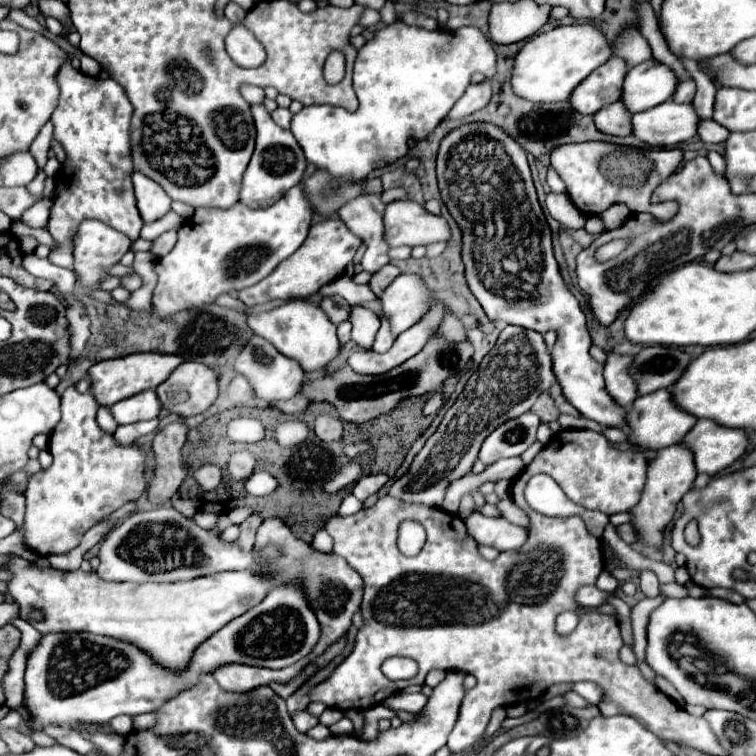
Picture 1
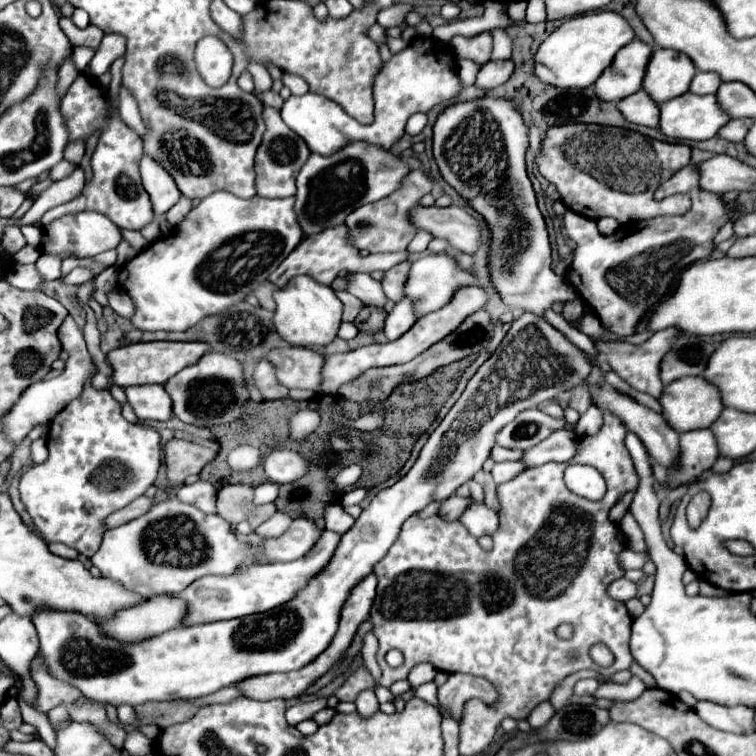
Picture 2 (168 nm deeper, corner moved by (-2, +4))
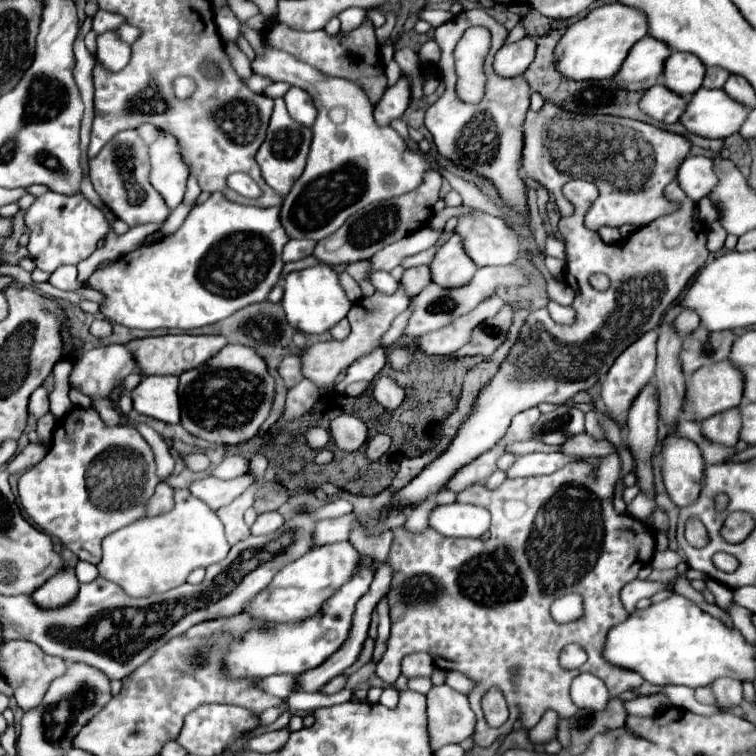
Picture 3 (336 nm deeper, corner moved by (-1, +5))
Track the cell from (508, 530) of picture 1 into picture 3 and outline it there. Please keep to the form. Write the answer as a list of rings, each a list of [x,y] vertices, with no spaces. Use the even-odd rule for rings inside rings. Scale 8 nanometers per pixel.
[[[446,504],[430,514],[430,526],[444,536],[480,538],[490,528],[490,512],[474,504]]]

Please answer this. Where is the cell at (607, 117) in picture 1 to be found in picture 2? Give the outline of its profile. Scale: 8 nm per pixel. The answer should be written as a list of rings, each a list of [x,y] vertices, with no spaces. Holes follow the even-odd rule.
[[[637,91],[631,97],[619,101],[617,105],[619,109],[623,109],[627,121],[635,125],[645,125],[645,127],[659,125],[659,103],[655,103],[645,91]]]

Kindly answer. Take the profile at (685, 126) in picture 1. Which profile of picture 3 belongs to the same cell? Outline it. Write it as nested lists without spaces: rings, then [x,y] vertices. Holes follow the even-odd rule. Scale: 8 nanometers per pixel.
[[[700,88],[688,96],[680,124],[702,138],[726,138],[740,130],[750,108],[730,100],[724,90]]]

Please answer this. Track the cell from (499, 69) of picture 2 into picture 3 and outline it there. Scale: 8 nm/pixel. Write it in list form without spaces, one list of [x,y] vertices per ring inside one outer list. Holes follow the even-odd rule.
[[[522,38],[514,44],[506,44],[496,52],[494,72],[506,78],[520,76],[534,60],[534,54],[536,54],[536,44],[532,38]]]

